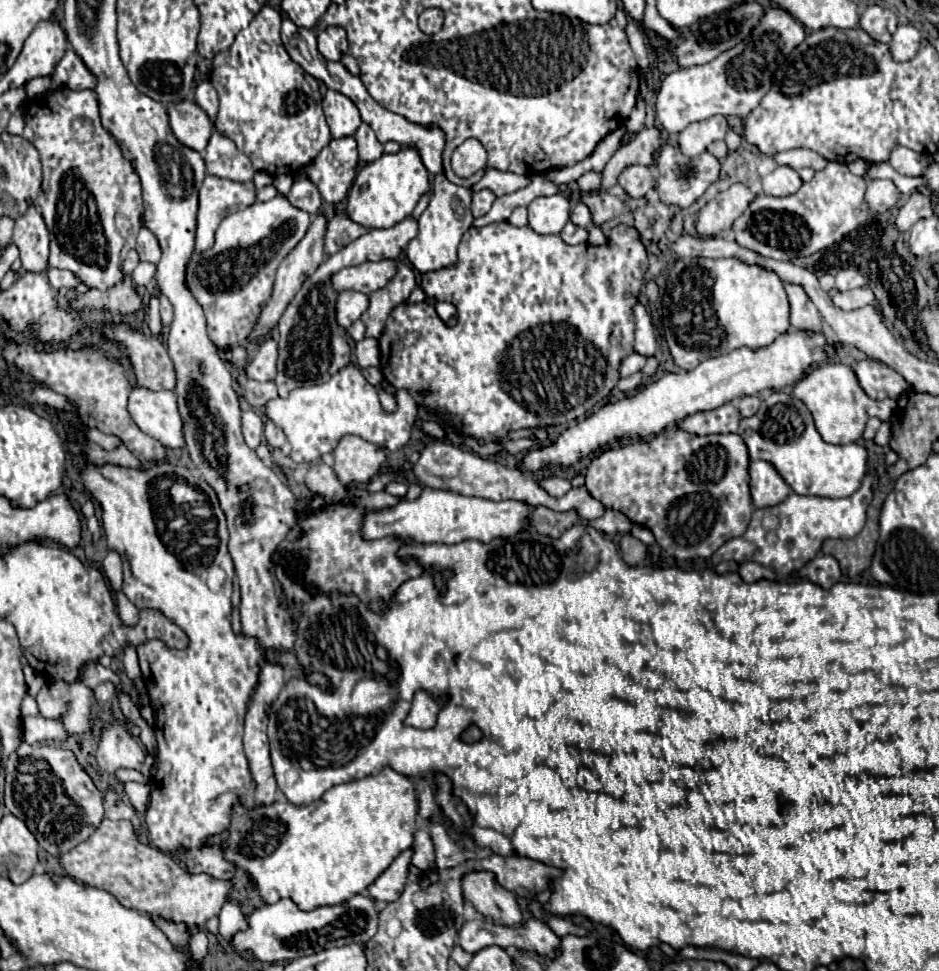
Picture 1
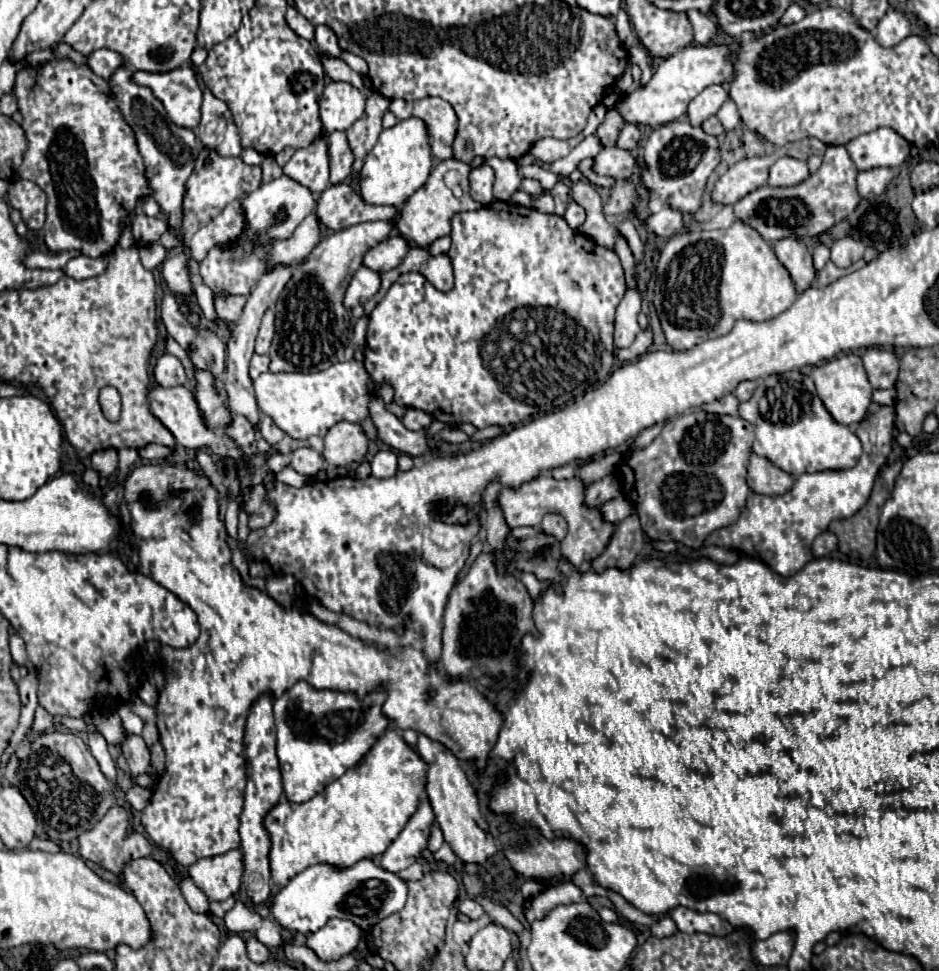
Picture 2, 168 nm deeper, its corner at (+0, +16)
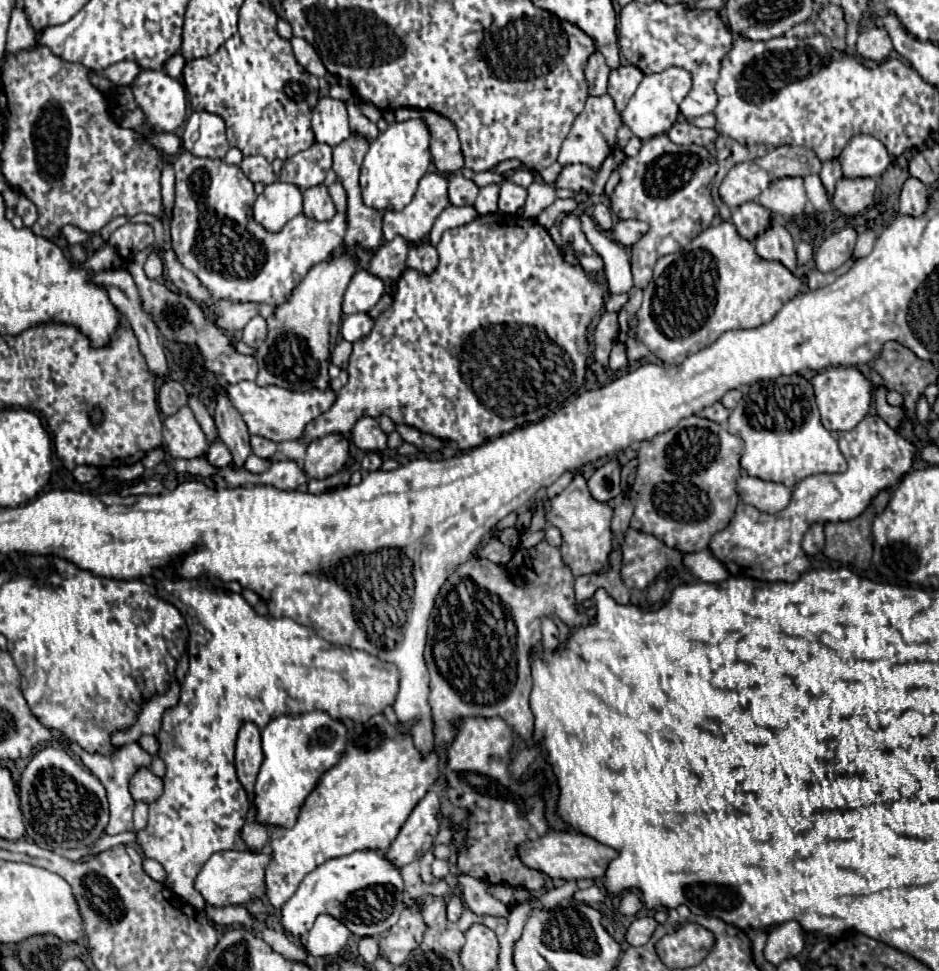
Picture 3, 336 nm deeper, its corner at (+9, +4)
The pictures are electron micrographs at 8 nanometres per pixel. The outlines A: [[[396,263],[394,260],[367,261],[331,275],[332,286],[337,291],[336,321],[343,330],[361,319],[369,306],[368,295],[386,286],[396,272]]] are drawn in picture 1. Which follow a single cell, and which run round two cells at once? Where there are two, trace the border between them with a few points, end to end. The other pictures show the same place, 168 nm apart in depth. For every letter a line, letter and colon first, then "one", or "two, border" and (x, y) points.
A: two, border (337, 292), (343, 289), (354, 289), (367, 295)

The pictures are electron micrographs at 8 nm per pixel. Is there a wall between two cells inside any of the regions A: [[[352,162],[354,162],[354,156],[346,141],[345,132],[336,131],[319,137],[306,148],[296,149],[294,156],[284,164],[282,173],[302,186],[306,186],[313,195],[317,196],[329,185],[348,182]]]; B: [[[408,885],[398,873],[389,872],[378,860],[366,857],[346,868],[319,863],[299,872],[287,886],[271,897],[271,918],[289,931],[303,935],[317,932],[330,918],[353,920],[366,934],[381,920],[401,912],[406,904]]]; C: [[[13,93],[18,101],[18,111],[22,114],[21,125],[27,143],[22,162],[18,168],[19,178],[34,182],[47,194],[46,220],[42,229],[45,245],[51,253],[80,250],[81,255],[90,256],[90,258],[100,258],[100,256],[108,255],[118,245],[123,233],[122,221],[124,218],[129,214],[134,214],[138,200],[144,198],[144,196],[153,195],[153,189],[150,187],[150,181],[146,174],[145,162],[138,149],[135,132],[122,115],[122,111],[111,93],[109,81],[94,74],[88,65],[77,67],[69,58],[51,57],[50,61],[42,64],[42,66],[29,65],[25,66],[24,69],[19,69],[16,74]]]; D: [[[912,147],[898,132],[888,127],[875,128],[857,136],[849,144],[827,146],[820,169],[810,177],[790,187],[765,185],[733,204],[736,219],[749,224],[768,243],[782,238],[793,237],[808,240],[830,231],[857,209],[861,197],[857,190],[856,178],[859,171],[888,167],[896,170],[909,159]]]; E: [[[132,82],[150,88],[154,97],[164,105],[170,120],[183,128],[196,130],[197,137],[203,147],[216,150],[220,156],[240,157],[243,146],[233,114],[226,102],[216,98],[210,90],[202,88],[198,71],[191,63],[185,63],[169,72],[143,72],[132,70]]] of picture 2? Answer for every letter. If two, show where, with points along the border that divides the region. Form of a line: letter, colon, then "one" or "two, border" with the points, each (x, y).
A: two, border (325, 135), (324, 137), (328, 142), (328, 178), (330, 184)
B: one
C: one
D: two, border (845, 145), (846, 152), (859, 170)
E: two, border (203, 88), (199, 107), (200, 115), (196, 129)

